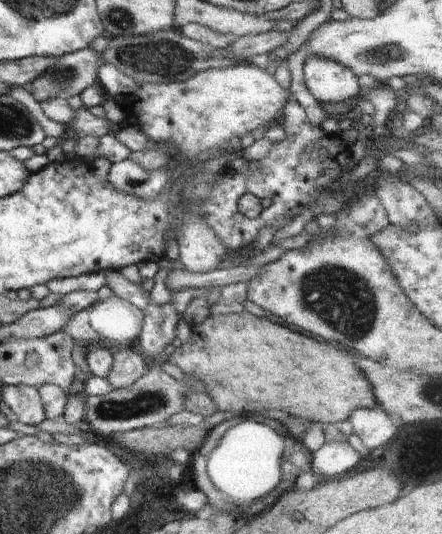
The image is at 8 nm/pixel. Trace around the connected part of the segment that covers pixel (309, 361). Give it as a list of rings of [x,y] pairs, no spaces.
[[[248,311],[241,314],[219,314],[215,313],[214,316],[208,316],[200,324],[192,325],[194,327],[194,332],[192,331],[191,338],[184,342],[184,344],[176,343],[168,352],[167,356],[164,358],[170,363],[177,365],[182,373],[189,375],[200,382],[204,386],[204,390],[210,395],[210,398],[220,411],[228,411],[230,415],[238,414],[243,415],[248,412],[248,408],[252,408],[254,404],[258,404],[258,408],[276,408],[276,410],[296,410],[292,414],[298,414],[300,418],[308,418],[308,420],[318,420],[318,422],[326,422],[323,425],[333,426],[334,422],[340,422],[340,420],[346,420],[356,408],[368,408],[372,409],[372,406],[376,406],[376,398],[374,398],[374,392],[372,392],[372,386],[370,382],[366,380],[366,376],[362,374],[362,370],[358,368],[358,364],[354,362],[354,356],[342,348],[336,348],[328,342],[320,342],[318,338],[312,338],[312,336],[306,336],[306,334],[296,334],[294,330],[282,326],[282,324],[274,324],[266,318],[258,318]]]

